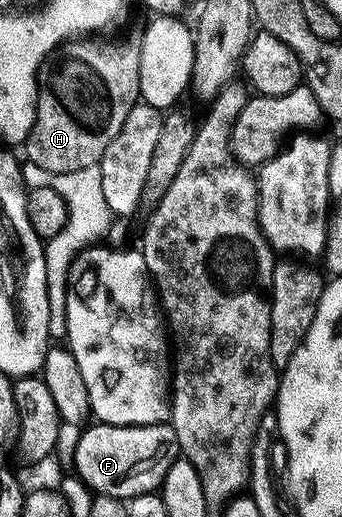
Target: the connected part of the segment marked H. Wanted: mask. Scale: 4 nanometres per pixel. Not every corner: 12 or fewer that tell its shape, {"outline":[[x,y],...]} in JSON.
{"outline":[[67,39],[39,65],[26,160],[94,169],[140,100],[139,46]]}

